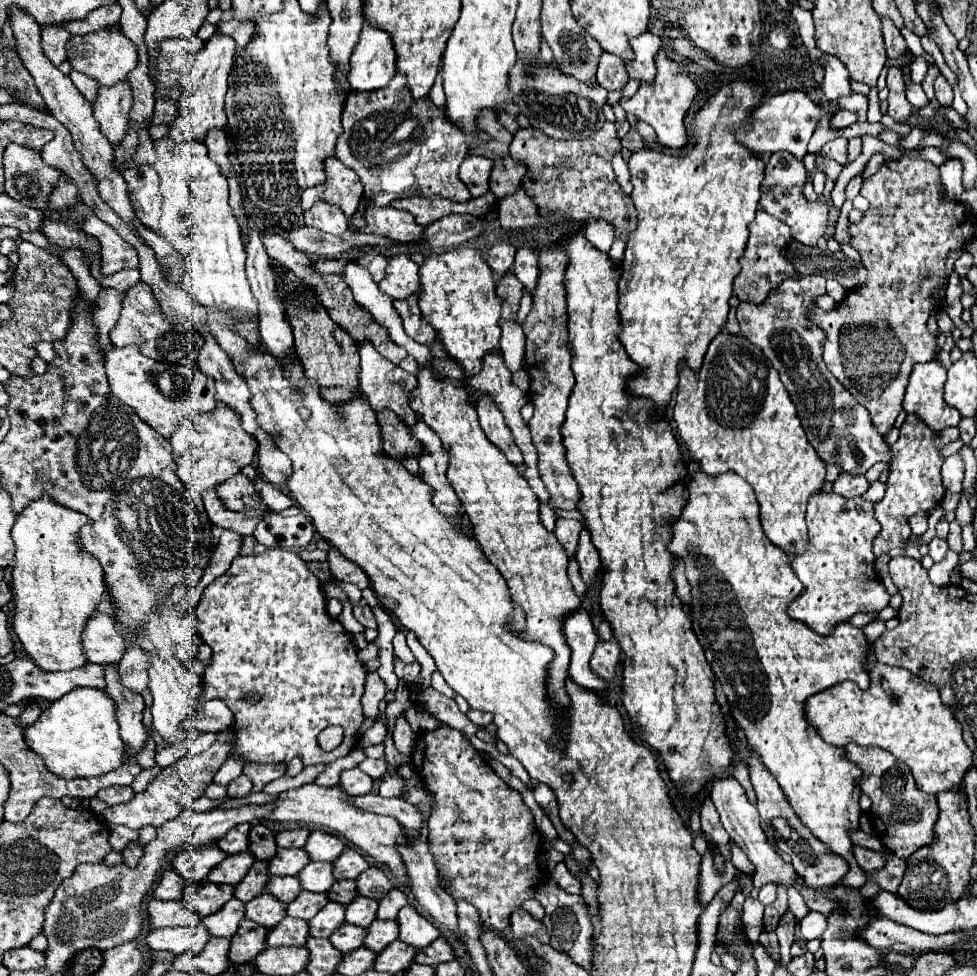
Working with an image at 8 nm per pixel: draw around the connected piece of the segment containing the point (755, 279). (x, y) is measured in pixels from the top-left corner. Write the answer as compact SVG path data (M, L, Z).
M758 209L756 219L750 225L750 239L746 245L744 255L740 257L740 267L742 271L734 279L734 293L738 295L740 301L752 301L752 303L762 303L772 289L776 289L792 271L796 275L794 267L788 265L788 261L782 255L784 245L790 241L790 229L778 221L776 217L768 215L764 209Z

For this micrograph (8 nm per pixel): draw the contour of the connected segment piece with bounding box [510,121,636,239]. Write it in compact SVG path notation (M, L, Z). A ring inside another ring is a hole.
M604 123L604 127L586 141L554 141L534 127L518 129L512 143L510 155L528 165L528 173L522 179L522 187L532 197L540 213L558 223L560 217L588 221L606 219L616 227L616 235L624 239L636 225L636 207L632 199L622 191L612 169L612 159L620 153L622 145L614 123Z

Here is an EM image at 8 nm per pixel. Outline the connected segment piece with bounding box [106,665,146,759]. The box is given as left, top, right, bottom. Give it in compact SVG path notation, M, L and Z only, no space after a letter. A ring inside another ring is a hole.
M118 665L106 667L106 693L118 705L120 737L130 745L128 759L132 759L146 741L146 731L142 727L144 697L140 693L130 693L130 689L122 689L122 685L118 685Z

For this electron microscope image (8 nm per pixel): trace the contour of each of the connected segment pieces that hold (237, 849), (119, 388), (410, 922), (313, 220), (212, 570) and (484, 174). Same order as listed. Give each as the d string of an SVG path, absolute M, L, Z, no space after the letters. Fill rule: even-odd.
M242 823L236 829L230 829L222 839L218 839L216 845L232 855L242 853L246 851L246 845L248 845L248 833L250 833L250 823Z
M110 347L104 353L104 367L114 397L132 407L162 437L170 437L182 419L190 419L214 407L214 383L200 369L150 361L138 347Z
M412 905L402 907L396 921L400 923L400 937L398 939L414 945L418 949L424 949L426 945L436 941L440 935L440 929L434 923L430 923L428 919L424 919Z
M316 201L308 211L304 211L304 221L308 227L318 227L332 235L342 235L348 229L346 215L326 201Z
M222 529L218 547L208 565L208 571L204 573L202 581L198 581L198 589L204 589L208 583L212 583L216 577L220 577L230 567L232 559L240 555L240 549L242 549L242 535L232 529Z
M480 155L466 157L464 163L460 165L460 179L466 183L472 197L480 197L488 191L488 177L490 177L492 165L494 163L490 163L490 159Z

